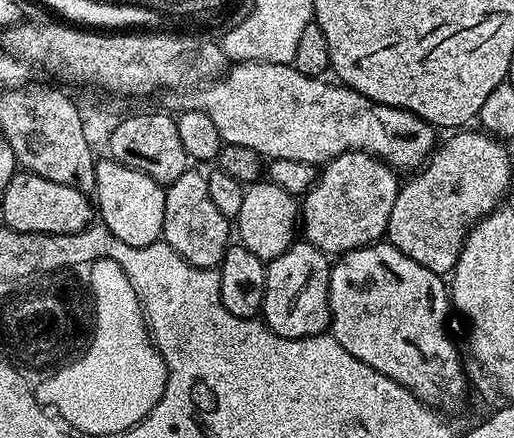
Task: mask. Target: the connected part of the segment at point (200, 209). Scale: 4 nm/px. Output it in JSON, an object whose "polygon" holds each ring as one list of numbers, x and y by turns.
{"polygon":[[189,167,164,190,166,215,162,215,162,240,171,249,178,251,186,263,214,269,222,263,230,244,230,219,218,211,214,199,210,199,207,176,196,169,199,168]]}

